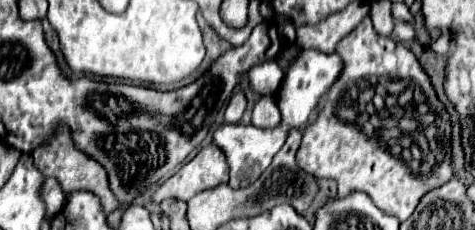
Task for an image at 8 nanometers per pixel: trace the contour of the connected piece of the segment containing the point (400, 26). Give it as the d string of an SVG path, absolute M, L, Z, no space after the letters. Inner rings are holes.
M396 22L396 26L394 26L394 36L396 36L398 40L402 40L402 42L414 40L414 28L412 28L412 24L410 24L410 22Z

